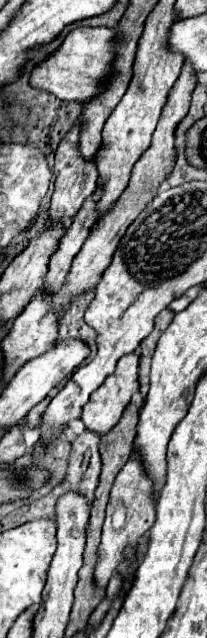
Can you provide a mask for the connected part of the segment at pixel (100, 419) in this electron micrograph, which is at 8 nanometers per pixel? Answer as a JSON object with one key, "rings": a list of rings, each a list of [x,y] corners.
{"rings":[[[138,352],[122,356],[116,370],[90,396],[82,412],[84,426],[98,434],[112,430],[130,404],[134,392],[138,392]]]}

